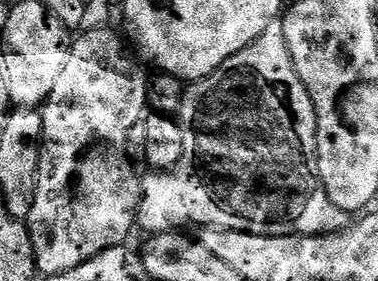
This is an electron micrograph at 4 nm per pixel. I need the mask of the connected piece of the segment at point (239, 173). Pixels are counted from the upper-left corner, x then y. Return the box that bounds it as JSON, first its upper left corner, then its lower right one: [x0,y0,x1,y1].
[136,21,347,236]

